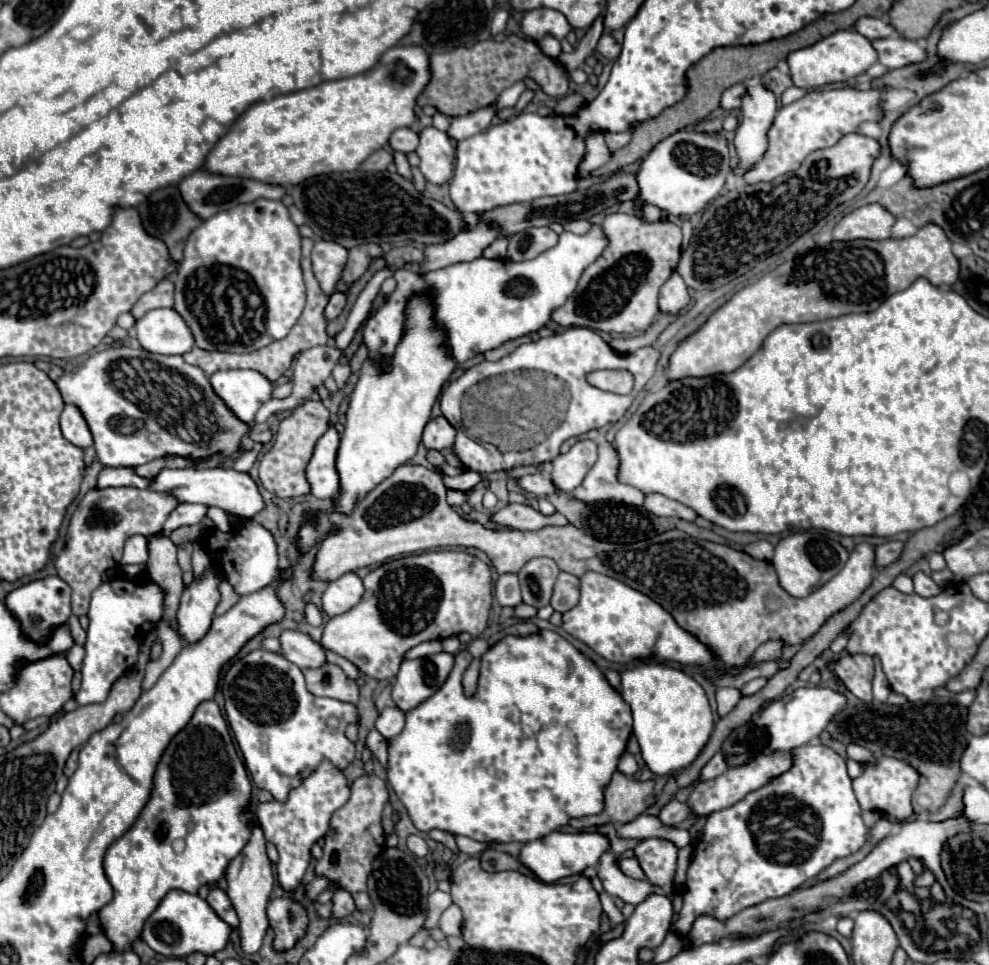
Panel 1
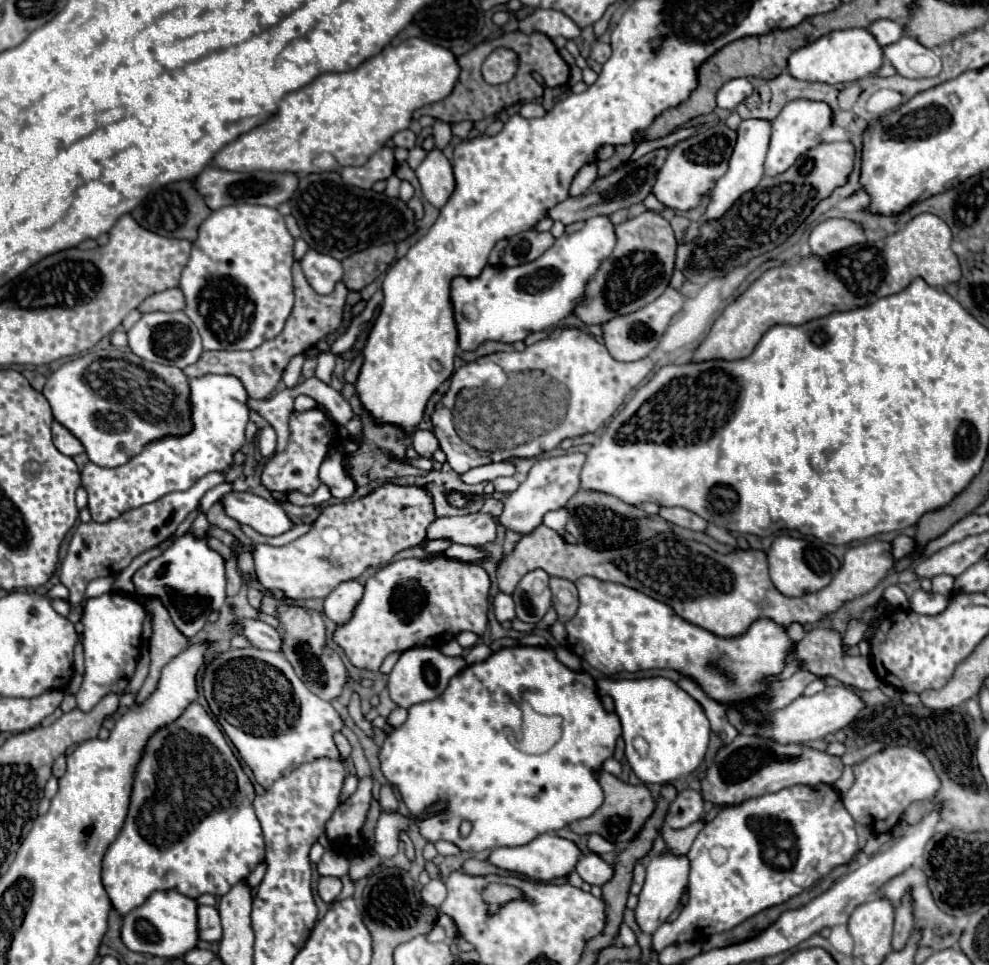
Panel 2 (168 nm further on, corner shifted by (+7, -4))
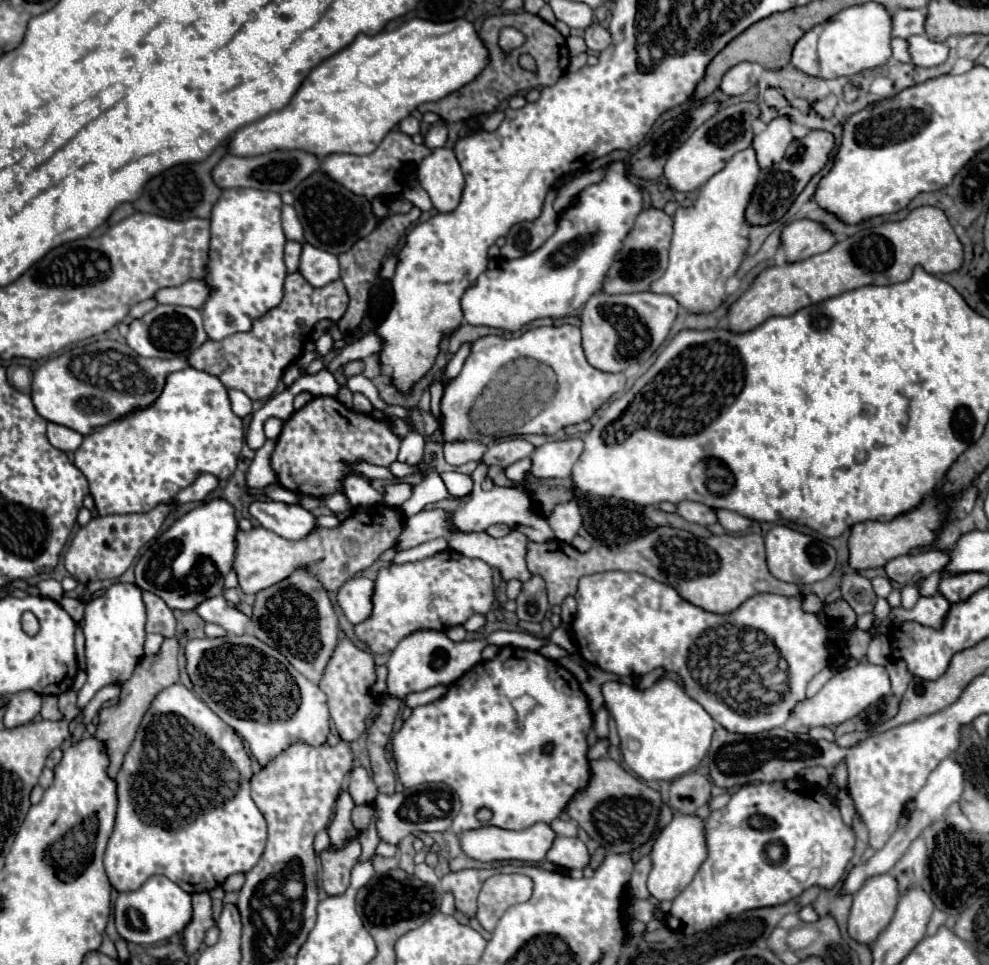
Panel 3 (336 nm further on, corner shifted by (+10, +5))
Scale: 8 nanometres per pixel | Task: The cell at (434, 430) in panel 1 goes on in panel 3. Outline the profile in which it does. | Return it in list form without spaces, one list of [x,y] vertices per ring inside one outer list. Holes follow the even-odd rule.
[[[410,432],[404,440],[402,440],[402,446],[400,446],[400,452],[398,452],[398,460],[400,462],[406,462],[406,464],[418,464],[424,456],[424,436],[422,434],[416,434],[416,432]]]

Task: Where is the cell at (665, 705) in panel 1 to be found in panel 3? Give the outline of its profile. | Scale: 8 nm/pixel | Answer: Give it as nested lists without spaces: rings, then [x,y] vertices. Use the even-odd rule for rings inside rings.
[[[662,678],[644,692],[626,684],[606,682],[602,686],[602,694],[618,726],[624,762],[638,778],[648,782],[676,780],[700,766],[702,758],[710,750],[716,722],[698,702],[686,696],[686,692],[676,682]],[[630,738],[638,740],[638,752],[628,748]]]

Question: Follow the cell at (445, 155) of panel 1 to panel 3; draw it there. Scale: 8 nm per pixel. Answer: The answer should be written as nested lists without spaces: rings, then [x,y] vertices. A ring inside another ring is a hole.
[[[436,148],[418,166],[418,184],[430,194],[438,212],[452,212],[462,198],[464,176],[450,148]]]

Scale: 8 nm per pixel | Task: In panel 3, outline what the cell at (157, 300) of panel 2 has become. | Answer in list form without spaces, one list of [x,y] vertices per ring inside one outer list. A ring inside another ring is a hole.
[[[188,280],[182,286],[176,288],[162,288],[156,294],[158,304],[178,304],[178,306],[190,306],[196,310],[202,310],[204,302],[210,296],[210,288],[204,280]]]

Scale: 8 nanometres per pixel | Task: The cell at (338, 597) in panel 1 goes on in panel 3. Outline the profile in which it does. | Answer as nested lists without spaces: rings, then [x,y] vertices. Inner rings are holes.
[[[364,576],[348,580],[338,590],[338,604],[352,624],[360,624],[372,614],[372,594],[374,582]]]

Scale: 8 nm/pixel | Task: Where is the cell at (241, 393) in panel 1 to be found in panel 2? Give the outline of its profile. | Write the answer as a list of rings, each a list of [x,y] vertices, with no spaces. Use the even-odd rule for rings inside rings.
[[[203,375],[197,379],[191,379],[191,407],[193,407],[193,421],[195,429],[187,437],[165,437],[163,441],[153,441],[143,449],[143,453],[135,455],[127,465],[105,469],[95,463],[87,463],[81,471],[81,483],[87,489],[89,495],[89,511],[91,517],[99,523],[119,517],[119,513],[139,507],[151,501],[157,501],[159,497],[171,493],[171,491],[185,491],[195,481],[199,481],[203,475],[211,471],[227,471],[233,451],[241,449],[245,443],[245,425],[249,421],[249,395],[243,387],[243,383],[237,377],[231,375]]]

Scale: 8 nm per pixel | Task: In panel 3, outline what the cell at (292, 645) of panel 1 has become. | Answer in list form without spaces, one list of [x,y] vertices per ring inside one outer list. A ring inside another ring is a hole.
[[[222,594],[200,602],[194,608],[194,612],[204,622],[218,624],[218,626],[222,626],[222,628],[226,628],[228,632],[234,632],[234,634],[244,634],[244,628],[250,622],[250,618],[244,616],[236,606],[232,606],[230,602],[226,602],[226,598]]]

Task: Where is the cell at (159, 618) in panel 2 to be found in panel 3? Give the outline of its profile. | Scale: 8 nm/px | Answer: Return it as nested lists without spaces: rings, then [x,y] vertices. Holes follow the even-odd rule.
[[[166,638],[160,652],[146,658],[146,660],[140,660],[140,664],[136,666],[134,674],[124,682],[120,684],[120,698],[118,698],[118,704],[112,704],[112,706],[106,706],[100,710],[98,714],[98,728],[96,728],[96,734],[94,738],[100,740],[104,744],[104,750],[108,754],[108,778],[116,778],[120,766],[122,766],[122,758],[124,754],[128,752],[134,736],[136,736],[136,728],[144,716],[144,712],[148,710],[148,704],[152,702],[152,696],[156,696],[156,692],[160,692],[160,688],[168,688],[170,684],[176,684],[178,682],[178,640],[176,638]]]

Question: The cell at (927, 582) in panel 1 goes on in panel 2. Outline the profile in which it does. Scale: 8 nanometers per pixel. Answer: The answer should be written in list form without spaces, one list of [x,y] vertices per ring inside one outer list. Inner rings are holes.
[[[917,589],[911,597],[911,611],[923,613],[923,615],[935,615],[941,613],[947,607],[947,597],[939,593],[927,593],[923,589]]]

